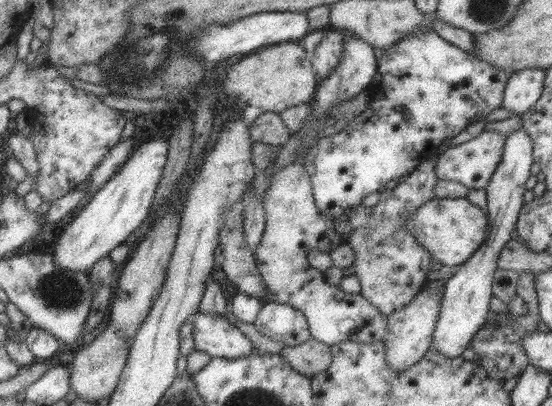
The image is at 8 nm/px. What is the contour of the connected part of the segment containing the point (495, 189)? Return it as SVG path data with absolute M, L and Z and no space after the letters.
M519 129L505 137L501 159L494 169L488 184L485 186L486 196L486 236L482 244L465 260L458 265L454 275L446 280L442 288L440 312L438 321L432 333L430 348L440 352L444 358L460 356L468 348L470 342L477 335L478 328L486 323L488 302L492 298L491 284L494 271L497 269L499 252L510 240L510 232L515 229L520 209L522 208L522 194L525 191L525 182L530 176L532 164L532 143L524 129Z

